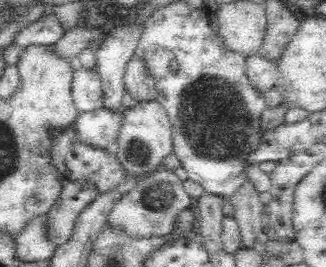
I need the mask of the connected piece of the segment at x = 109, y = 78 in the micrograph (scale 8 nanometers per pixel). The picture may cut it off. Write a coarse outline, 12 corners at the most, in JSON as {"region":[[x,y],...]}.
{"region":[[117,24],[95,56],[102,108],[124,109],[141,31]]}

